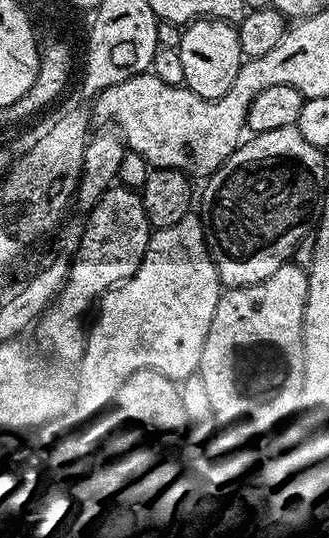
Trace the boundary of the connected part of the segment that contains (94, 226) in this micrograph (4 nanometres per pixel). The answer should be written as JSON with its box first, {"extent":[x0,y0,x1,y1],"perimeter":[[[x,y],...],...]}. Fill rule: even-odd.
{"extent":[37,186,153,362],"perimeter":[[[113,186],[89,209],[86,216],[87,225],[83,228],[83,237],[79,240],[79,249],[75,252],[75,260],[70,261],[71,269],[67,275],[67,285],[61,289],[54,304],[37,321],[40,346],[45,351],[60,356],[63,360],[71,360],[70,362],[78,362],[83,357],[83,345],[85,343],[83,315],[87,311],[89,311],[88,313],[92,311],[93,305],[103,293],[114,288],[116,284],[122,284],[124,280],[128,280],[139,269],[145,258],[145,250],[153,231],[150,222],[147,221],[143,197],[134,188]]]}

